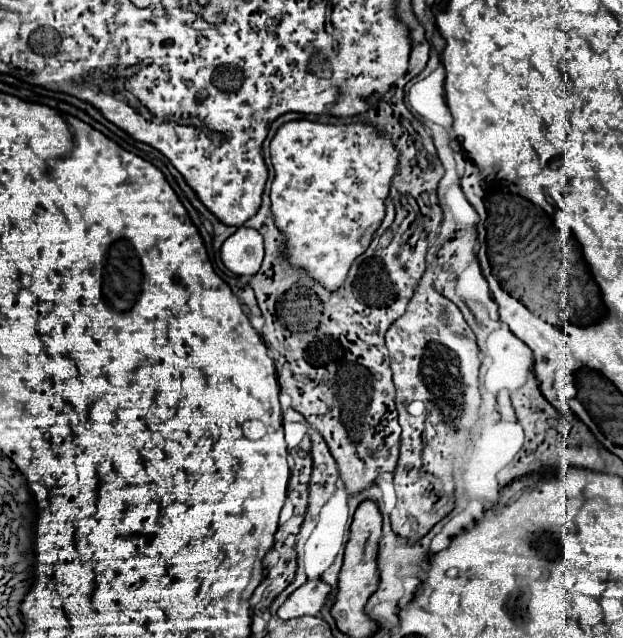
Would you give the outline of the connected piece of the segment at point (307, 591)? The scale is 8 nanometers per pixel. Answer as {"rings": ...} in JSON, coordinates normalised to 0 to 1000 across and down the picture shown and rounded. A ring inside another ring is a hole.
{"rings":[[[491,911],[446,955],[446,967],[456,973],[478,970],[488,964],[510,967],[510,961],[517,958],[517,951],[526,942],[526,933],[530,933],[530,917],[523,917],[520,911]]]}

